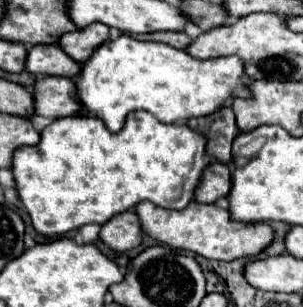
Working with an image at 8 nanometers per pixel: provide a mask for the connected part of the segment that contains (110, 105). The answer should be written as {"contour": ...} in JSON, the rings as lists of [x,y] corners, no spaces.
{"contour":[[[121,34],[117,40],[107,40],[101,46],[97,46],[93,54],[85,60],[75,80],[75,92],[81,104],[89,112],[101,118],[111,132],[119,132],[123,126],[123,116],[127,116],[131,110],[147,110],[165,124],[211,114],[217,108],[221,108],[227,100],[231,102],[235,96],[249,96],[243,76],[245,76],[243,62],[237,56],[199,60],[199,58],[191,58],[185,50],[171,48],[161,42],[141,42],[127,34]]]}

